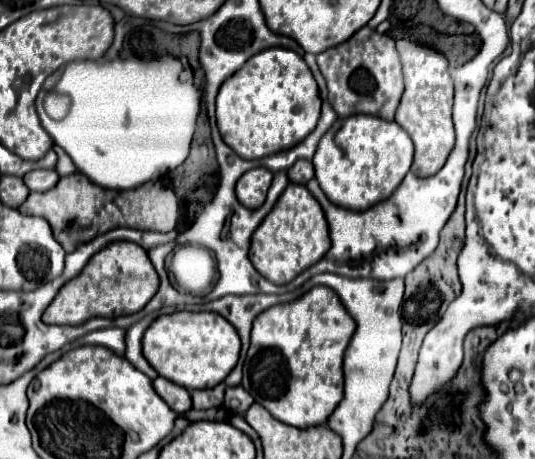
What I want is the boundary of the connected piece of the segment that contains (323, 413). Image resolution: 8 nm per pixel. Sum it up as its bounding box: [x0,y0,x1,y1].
[241,286,355,428]

